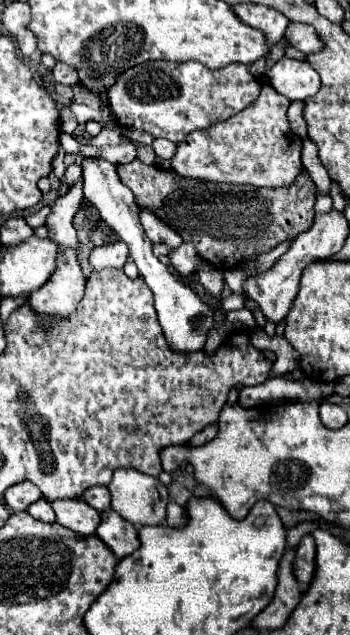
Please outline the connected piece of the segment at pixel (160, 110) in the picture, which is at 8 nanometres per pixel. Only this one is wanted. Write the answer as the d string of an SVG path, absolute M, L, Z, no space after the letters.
M194 60L184 64L146 62L118 76L116 84L108 88L108 104L120 126L134 126L154 138L166 138L178 144L186 134L242 112L258 98L260 88L260 80L244 64L210 70Z

